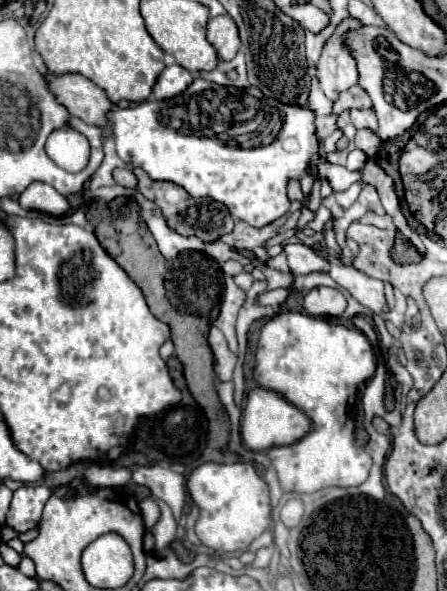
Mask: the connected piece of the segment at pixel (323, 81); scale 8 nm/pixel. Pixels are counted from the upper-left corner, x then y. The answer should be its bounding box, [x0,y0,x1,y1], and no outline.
[316,17,362,101]

